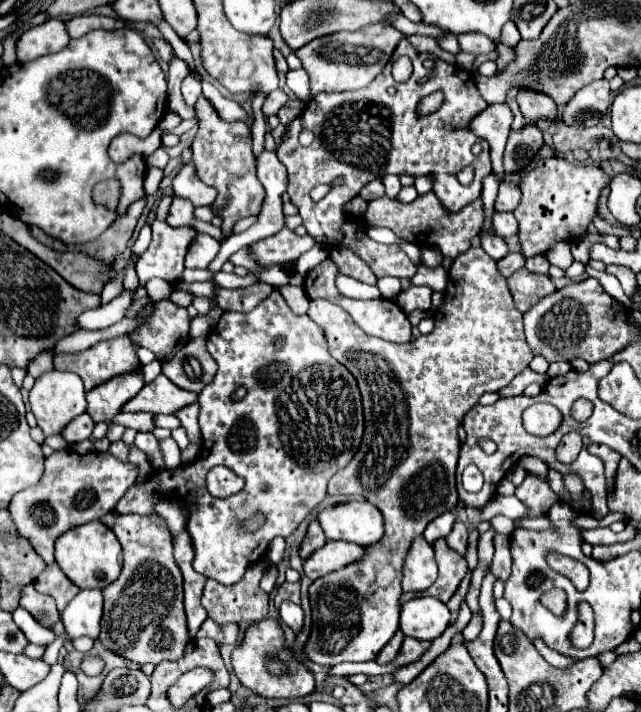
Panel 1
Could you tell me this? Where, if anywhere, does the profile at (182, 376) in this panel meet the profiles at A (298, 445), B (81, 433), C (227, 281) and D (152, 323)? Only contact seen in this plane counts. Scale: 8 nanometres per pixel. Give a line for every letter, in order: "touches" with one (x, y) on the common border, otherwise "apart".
A: touches (214, 360)
B: apart
C: apart
D: touches (176, 352)

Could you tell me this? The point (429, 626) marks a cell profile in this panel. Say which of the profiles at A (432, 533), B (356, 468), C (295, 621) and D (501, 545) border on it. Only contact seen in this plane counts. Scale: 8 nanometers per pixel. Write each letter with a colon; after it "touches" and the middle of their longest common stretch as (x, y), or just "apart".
A: apart
B: touches (399, 618)
C: apart
D: apart

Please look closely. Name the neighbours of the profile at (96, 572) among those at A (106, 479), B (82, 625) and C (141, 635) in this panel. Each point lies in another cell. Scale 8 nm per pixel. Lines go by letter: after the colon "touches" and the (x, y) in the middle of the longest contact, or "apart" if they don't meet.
A: touches (68, 530)
B: touches (91, 588)
C: touches (121, 557)

